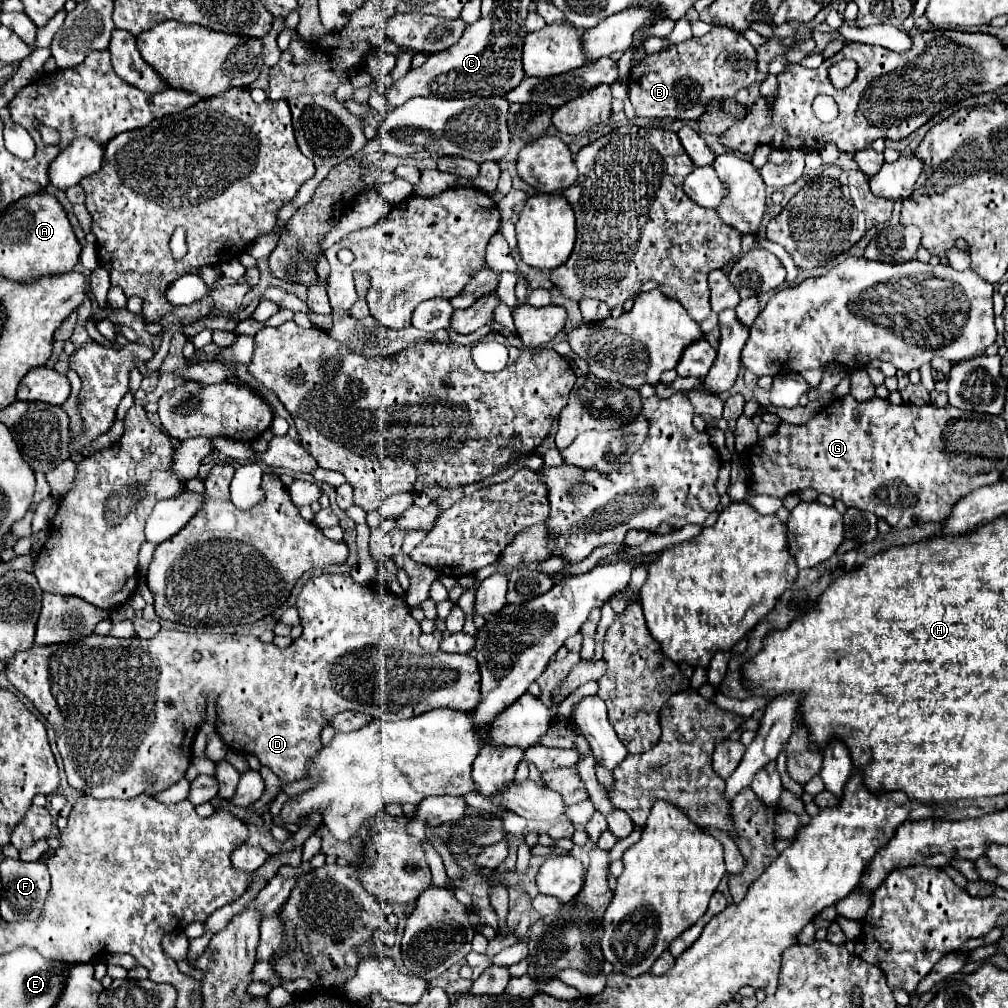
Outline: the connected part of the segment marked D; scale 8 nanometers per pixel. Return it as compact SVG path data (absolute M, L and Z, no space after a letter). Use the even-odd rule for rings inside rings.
M327 573L327 575L319 575L315 579L309 579L305 583L305 587L301 589L299 597L297 597L297 611L301 617L301 627L303 633L297 641L293 641L287 649L277 647L275 643L263 643L257 637L237 637L237 635L211 635L211 633L179 633L179 631L169 631L169 629L161 629L155 637L151 639L139 639L139 637L129 637L129 639L115 639L115 637L99 637L99 635L89 635L83 637L79 641L69 641L69 643L59 643L59 645L45 645L45 647L31 647L29 651L19 651L15 653L11 659L5 659L5 675L11 681L11 685L15 685L43 715L49 723L53 723L55 727L55 735L57 735L57 749L63 757L65 763L65 773L69 779L69 785L81 793L89 793L95 799L133 799L141 793L149 793L149 795L157 795L161 791L165 791L167 787L171 787L173 783L177 783L179 779L185 777L185 771L189 767L191 761L191 745L193 745L193 737L197 733L197 727L201 725L203 717L205 717L205 693L207 691L215 691L217 693L217 733L223 739L223 743L239 753L251 753L257 755L257 759L271 767L271 771L283 779L283 781L297 781L303 777L303 767L307 765L307 755L315 755L315 751L321 747L321 729L331 721L331 717L337 711L349 709L349 711L361 711L367 713L371 717L377 719L387 719L387 721L399 721L399 719L409 719L409 717L417 717L425 711L431 709L455 709L455 711L473 711L475 705L479 703L479 665L475 663L473 655L451 655L451 653L427 653L421 647L417 647L417 639L421 635L419 627L405 627L407 619L411 619L409 615L409 607L405 605L403 597L397 597L393 593L389 593L387 589L383 589L379 583L371 583L371 585L359 585L355 583L349 575L345 573ZM407 633L415 633L413 641L409 643L409 647L405 649L405 637ZM151 771L157 775L157 781L153 785L147 785L143 781L143 773Z

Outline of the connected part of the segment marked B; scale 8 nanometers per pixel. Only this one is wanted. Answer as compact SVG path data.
M713 27L703 37L693 37L679 45L669 45L659 53L647 55L631 67L629 75L629 99L637 117L673 117L673 119L699 119L711 99L733 97L739 89L749 87L757 77L757 61L753 45L739 33L727 27Z

